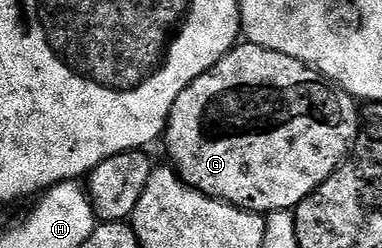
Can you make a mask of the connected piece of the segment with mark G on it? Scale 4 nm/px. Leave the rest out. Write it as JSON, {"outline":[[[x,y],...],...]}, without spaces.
{"outline":[[[241,42],[234,46],[218,64],[211,66],[199,78],[195,78],[195,82],[191,82],[191,86],[187,86],[187,90],[183,90],[179,98],[175,98],[175,106],[171,106],[169,122],[165,125],[163,145],[165,144],[166,150],[169,151],[170,161],[168,160],[168,163],[173,171],[180,176],[184,184],[188,184],[194,191],[201,192],[202,195],[209,196],[212,200],[221,200],[224,204],[233,204],[234,207],[241,208],[244,212],[268,214],[296,209],[297,204],[303,202],[303,198],[310,196],[321,183],[327,180],[329,175],[349,155],[353,141],[357,139],[358,131],[359,104],[349,93],[326,80],[314,68],[309,68],[295,58],[287,58],[287,54],[267,50],[258,44]]]}

